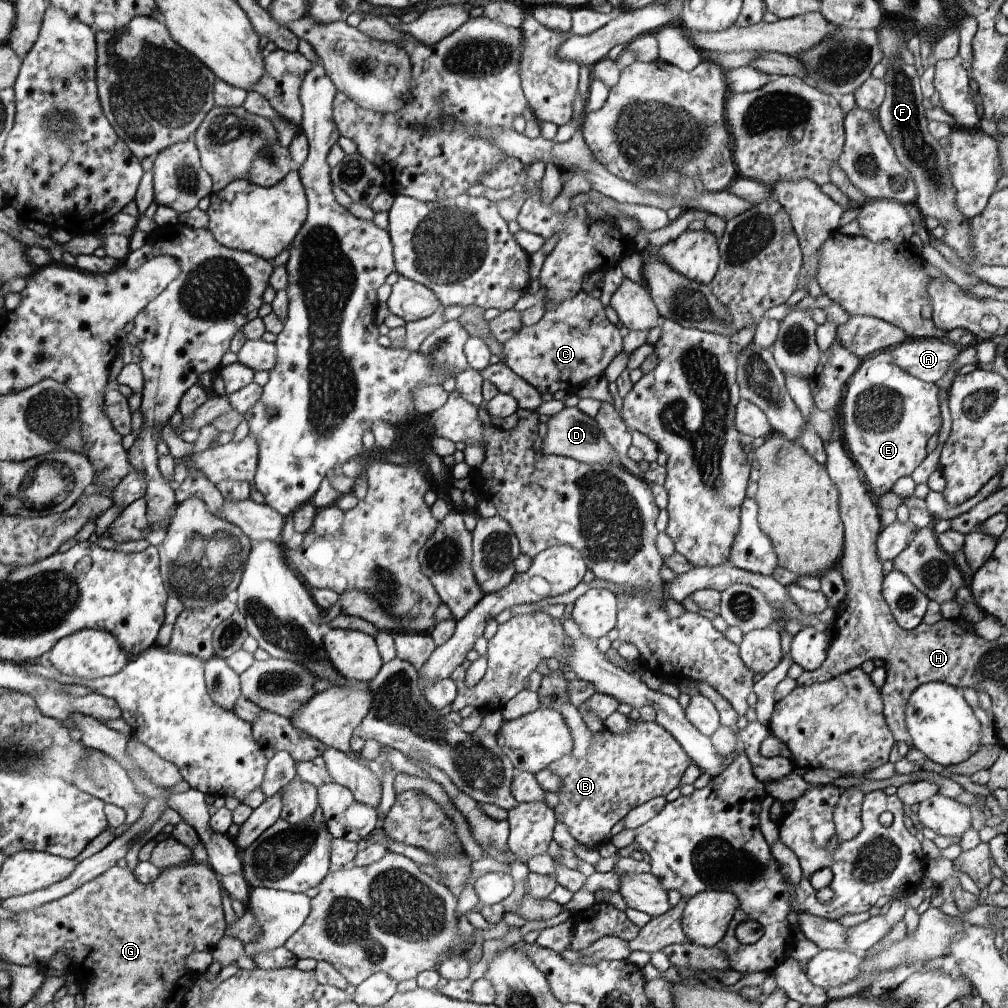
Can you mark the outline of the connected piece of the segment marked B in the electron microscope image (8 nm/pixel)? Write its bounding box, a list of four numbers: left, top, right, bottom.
[547,720,690,849]

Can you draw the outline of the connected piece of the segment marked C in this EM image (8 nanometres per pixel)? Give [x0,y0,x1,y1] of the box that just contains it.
[500,290,622,394]

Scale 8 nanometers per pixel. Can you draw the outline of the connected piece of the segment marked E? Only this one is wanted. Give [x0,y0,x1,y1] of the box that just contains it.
[835,350,942,499]

